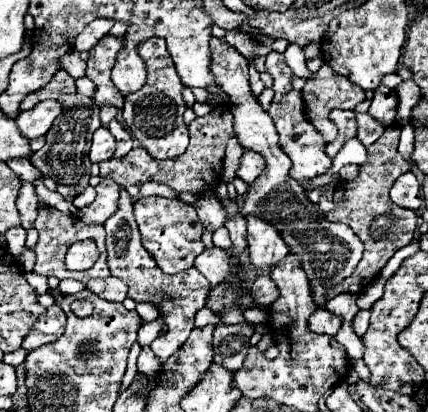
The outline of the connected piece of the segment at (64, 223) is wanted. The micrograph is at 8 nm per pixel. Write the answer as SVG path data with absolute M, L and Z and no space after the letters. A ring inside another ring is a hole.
M38 208L38 218L34 222L34 228L38 230L38 244L34 246L34 252L36 252L36 264L34 264L34 272L36 274L44 274L44 276L56 276L60 280L64 278L74 278L74 280L80 280L80 282L88 282L90 278L108 278L110 276L110 270L108 270L108 264L106 264L106 246L104 246L104 226L102 224L84 224L80 220L80 228L76 228L76 220L72 216L66 216L62 214L60 210L54 210L54 208ZM76 240L96 240L96 246L98 246L98 252L100 252L100 260L96 260L96 264L90 268L90 270L84 270L84 272L70 272L64 264L64 256L66 256L66 250L70 244L74 244Z

